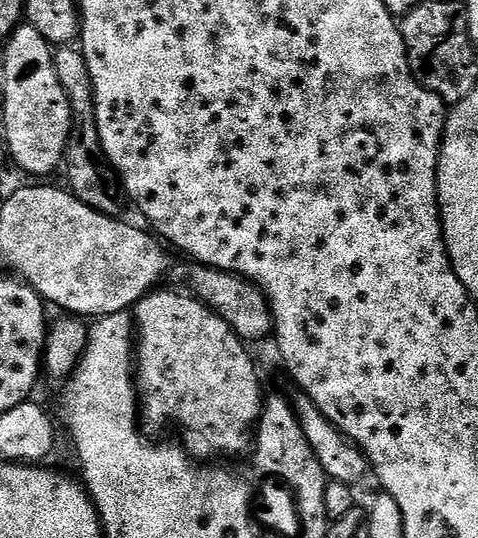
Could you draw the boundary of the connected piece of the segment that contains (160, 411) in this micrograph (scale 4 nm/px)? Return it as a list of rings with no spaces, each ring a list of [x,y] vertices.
[[[154,290],[148,296],[143,297],[141,301],[131,309],[131,315],[135,325],[135,387],[139,397],[139,416],[142,421],[145,420],[155,427],[161,428],[170,420],[173,424],[185,428],[185,441],[183,447],[190,457],[197,462],[213,462],[216,456],[233,456],[236,452],[241,452],[245,448],[245,443],[250,443],[251,429],[258,423],[261,410],[263,407],[263,395],[261,396],[261,380],[257,377],[257,368],[253,365],[253,360],[249,357],[246,341],[240,340],[235,334],[235,330],[231,330],[231,326],[227,326],[227,322],[223,322],[223,318],[219,318],[219,314],[215,314],[208,308],[205,303],[198,300],[196,295],[189,294],[184,296],[181,292],[161,292],[162,290]]]

